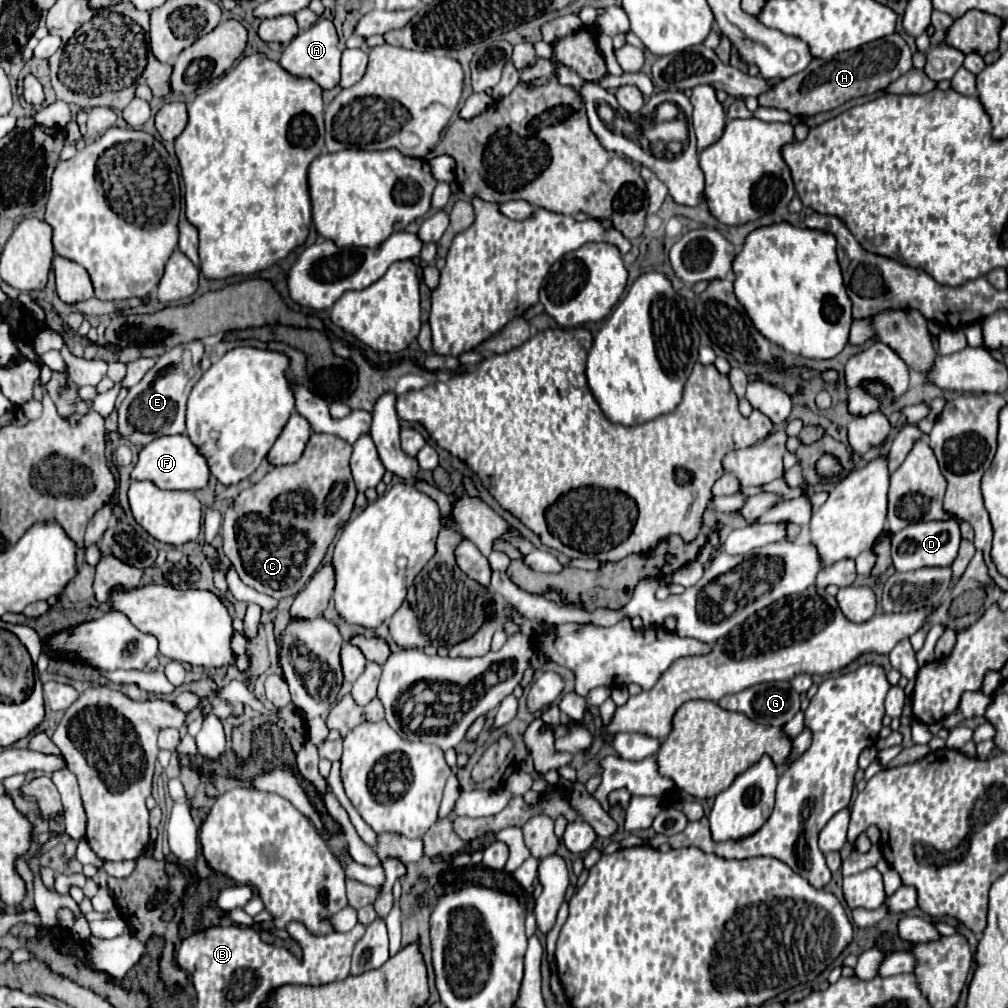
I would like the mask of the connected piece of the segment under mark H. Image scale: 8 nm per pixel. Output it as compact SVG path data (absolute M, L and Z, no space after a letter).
M889 34L889 36L875 40L871 44L865 44L857 50L839 52L831 60L813 58L811 64L803 72L793 74L791 78L779 80L767 92L759 94L757 100L759 100L759 106L771 106L771 108L787 110L789 114L801 116L801 118L815 116L819 112L829 112L829 110L843 106L849 100L865 96L867 88L869 88L869 94L885 90L901 74L905 74L913 68L911 56L913 54L901 36Z

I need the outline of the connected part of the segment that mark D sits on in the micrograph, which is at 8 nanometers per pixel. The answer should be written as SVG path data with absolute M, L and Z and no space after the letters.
M955 520L909 524L905 530L893 534L893 538L891 538L893 566L897 572L913 572L919 568L929 568L929 566L947 568L957 558L959 544L961 544L961 532L959 532L959 524Z

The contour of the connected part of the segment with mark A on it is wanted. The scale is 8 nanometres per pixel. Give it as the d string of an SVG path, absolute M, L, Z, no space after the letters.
M321 18L315 26L311 26L309 30L297 34L289 46L283 50L283 56L279 60L279 64L293 76L297 78L309 78L309 80L315 80L323 90L331 90L339 84L339 78L341 78L341 50L337 48L337 32L335 32L335 26Z

